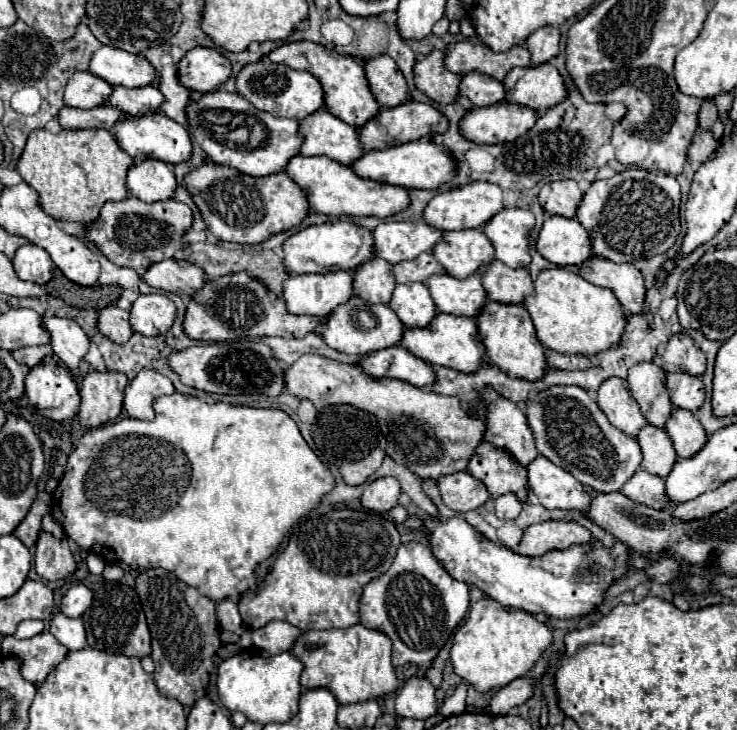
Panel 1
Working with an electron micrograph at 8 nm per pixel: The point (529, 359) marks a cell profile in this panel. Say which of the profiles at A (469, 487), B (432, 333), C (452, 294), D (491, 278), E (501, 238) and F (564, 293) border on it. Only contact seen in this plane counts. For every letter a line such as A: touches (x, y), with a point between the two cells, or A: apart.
A: apart
B: touches (481, 339)
C: touches (483, 309)
D: touches (504, 304)
E: apart
F: touches (533, 325)

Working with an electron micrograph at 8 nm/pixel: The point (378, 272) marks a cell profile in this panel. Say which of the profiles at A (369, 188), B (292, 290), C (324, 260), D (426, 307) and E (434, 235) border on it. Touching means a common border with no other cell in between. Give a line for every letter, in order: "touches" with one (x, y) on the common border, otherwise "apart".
A: apart
B: touches (352, 283)
C: touches (363, 262)
D: touches (392, 294)
E: touches (384, 259)

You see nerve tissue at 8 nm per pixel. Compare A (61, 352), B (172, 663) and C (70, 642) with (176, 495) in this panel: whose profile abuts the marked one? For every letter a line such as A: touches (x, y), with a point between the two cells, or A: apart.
A: apart
B: touches (181, 580)
C: apart

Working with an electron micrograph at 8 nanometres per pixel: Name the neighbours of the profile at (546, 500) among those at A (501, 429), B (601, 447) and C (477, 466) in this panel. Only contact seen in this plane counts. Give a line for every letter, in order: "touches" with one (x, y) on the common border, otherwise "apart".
A: touches (533, 460)
B: touches (564, 470)
C: touches (527, 478)

